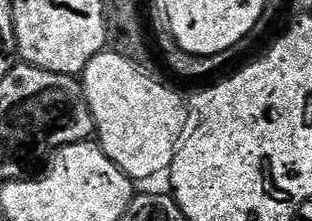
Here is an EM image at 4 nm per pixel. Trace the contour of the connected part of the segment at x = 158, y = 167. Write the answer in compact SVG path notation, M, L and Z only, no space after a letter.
M111 50L90 58L82 73L82 87L96 123L94 136L100 149L132 181L148 180L171 169L174 154L188 127L190 112L186 100Z

